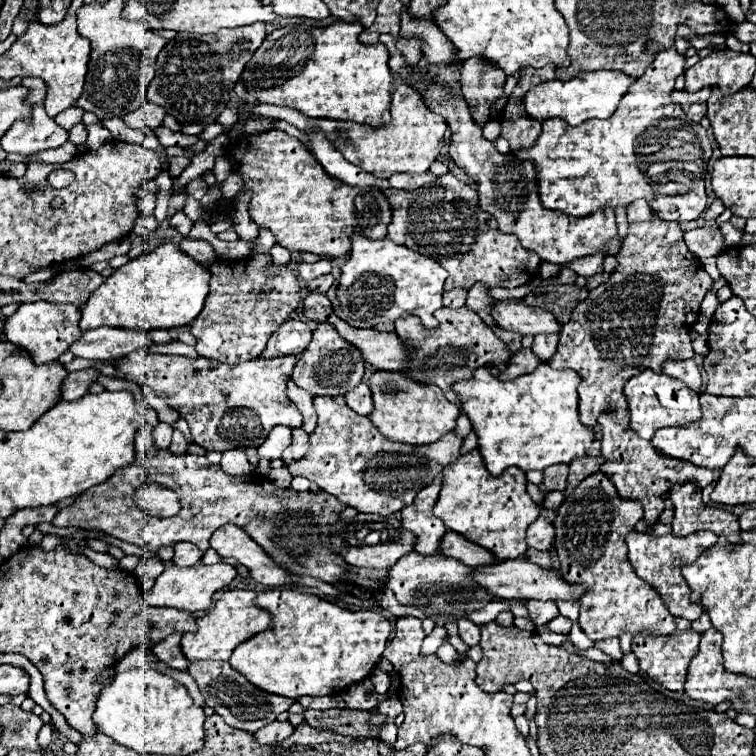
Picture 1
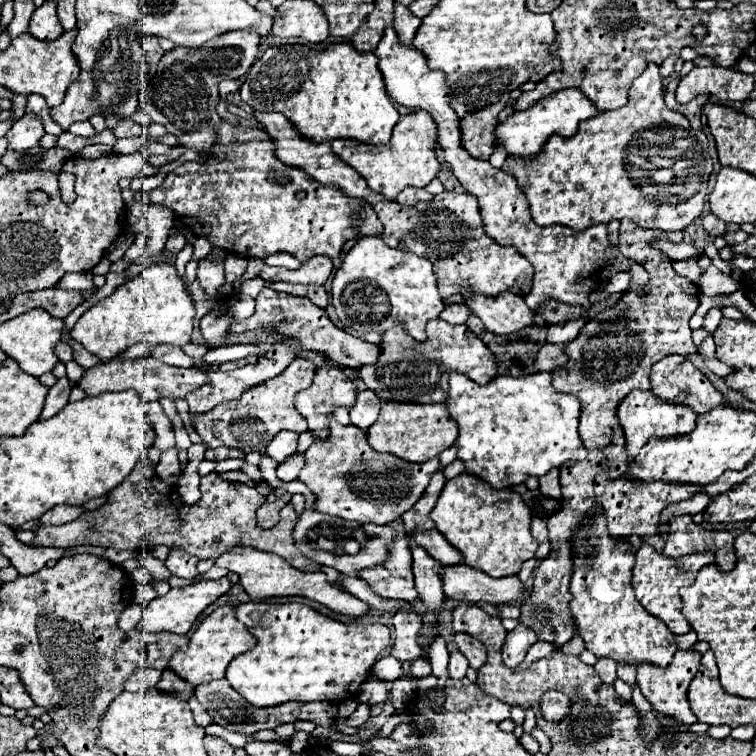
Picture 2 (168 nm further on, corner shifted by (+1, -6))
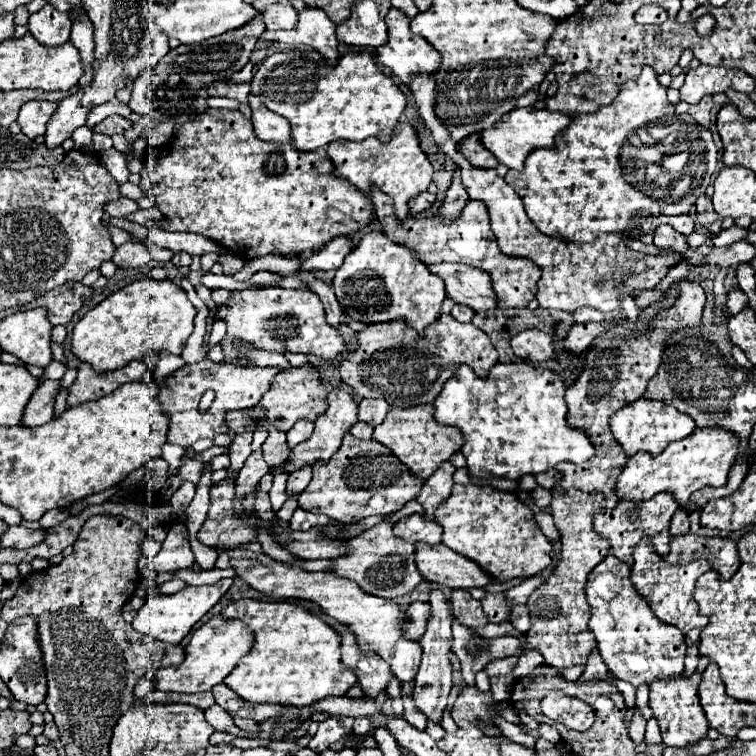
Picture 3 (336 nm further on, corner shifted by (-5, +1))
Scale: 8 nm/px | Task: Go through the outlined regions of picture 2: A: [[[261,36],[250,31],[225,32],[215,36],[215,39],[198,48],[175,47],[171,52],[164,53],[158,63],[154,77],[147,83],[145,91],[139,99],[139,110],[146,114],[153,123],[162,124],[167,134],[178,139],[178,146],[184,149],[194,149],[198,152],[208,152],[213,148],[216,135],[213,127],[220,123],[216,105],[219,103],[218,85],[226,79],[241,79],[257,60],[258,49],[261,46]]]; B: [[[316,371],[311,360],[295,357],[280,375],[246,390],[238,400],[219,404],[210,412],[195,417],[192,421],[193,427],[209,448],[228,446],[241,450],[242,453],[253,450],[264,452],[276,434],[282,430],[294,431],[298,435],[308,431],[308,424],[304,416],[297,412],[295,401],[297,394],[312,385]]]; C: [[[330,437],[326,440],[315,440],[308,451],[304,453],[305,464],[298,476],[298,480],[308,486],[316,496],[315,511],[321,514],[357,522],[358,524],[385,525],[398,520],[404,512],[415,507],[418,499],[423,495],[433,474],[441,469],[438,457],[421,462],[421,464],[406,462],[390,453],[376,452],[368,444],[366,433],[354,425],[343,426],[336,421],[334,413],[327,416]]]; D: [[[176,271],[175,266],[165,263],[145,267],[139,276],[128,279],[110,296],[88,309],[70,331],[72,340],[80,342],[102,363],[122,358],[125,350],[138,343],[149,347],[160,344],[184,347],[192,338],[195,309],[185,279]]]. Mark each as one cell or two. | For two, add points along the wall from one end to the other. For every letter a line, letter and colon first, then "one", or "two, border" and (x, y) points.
A: one
B: one
C: one
D: one

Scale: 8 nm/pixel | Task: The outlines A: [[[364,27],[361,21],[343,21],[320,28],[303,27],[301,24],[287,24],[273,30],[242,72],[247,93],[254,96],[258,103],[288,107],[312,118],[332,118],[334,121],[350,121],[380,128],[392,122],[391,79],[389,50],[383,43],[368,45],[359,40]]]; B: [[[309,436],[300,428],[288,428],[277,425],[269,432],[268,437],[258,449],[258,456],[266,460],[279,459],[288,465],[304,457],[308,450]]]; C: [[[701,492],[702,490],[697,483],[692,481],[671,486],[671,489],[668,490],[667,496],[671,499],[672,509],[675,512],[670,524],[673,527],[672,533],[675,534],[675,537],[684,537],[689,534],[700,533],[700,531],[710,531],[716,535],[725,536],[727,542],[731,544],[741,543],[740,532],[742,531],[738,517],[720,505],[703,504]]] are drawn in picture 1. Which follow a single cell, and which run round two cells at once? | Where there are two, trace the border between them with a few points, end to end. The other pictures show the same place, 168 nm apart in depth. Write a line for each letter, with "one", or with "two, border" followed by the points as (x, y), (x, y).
A: one
B: two, border (292, 429), (291, 440), (282, 451), (280, 457)
C: one

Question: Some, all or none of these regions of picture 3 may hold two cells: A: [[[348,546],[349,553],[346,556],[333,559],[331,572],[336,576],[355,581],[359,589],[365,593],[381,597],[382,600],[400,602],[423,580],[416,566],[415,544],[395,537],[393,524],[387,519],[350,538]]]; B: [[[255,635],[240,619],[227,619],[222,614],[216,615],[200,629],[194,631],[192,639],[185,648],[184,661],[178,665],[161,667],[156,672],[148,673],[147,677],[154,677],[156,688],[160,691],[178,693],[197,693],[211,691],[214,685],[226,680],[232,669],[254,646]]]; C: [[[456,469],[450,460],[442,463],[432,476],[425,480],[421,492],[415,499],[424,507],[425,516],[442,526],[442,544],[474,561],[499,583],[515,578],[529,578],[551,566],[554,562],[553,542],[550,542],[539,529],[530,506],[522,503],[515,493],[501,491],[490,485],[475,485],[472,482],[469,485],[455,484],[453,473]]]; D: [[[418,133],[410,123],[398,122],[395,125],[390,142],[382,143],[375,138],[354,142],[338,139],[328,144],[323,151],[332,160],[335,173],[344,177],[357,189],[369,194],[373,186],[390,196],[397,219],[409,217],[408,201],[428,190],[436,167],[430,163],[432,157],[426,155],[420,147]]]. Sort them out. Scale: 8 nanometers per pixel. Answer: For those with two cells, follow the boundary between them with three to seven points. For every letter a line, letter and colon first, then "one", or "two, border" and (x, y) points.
A: one
B: one
C: two, border (455, 484), (450, 494), (436, 507), (434, 519)
D: one

